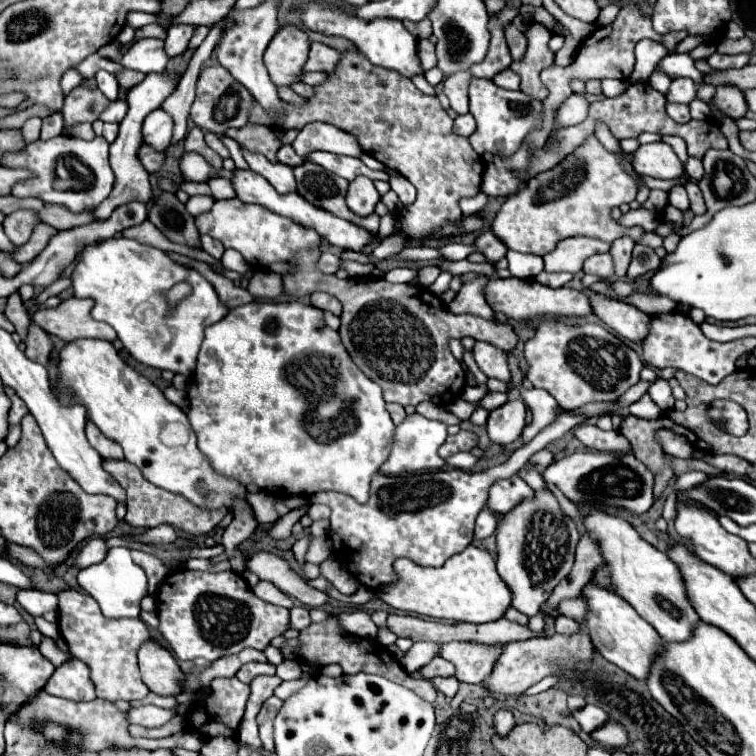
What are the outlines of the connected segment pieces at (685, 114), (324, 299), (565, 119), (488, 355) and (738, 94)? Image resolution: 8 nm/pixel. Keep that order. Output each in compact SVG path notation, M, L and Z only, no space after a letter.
M667 102L667 114L677 120L677 122L689 122L691 116L689 116L689 106L687 104L669 104Z
M313 292L311 294L311 304L317 306L319 310L331 310L335 316L341 314L341 302L331 296L331 294L325 294L325 292Z
M571 94L555 112L555 124L563 128L579 124L585 120L587 112L589 112L589 100L581 94Z
M475 342L473 358L487 378L497 378L503 380L505 384L511 382L511 374L507 368L507 354L501 348L489 342Z
M723 84L717 86L717 92L713 96L713 102L717 108L721 108L729 118L741 118L747 112L747 104L745 104L745 96L743 92L733 86L733 84Z

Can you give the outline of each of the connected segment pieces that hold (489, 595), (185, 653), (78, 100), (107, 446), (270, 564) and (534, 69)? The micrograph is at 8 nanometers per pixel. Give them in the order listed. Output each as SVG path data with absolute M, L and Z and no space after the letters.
M477 546L451 556L439 568L423 568L409 558L399 558L393 564L397 580L379 588L377 596L397 610L415 612L431 618L445 618L453 622L491 622L503 616L511 604L511 592L495 570L493 556Z
M179 568L171 572L157 592L157 616L163 640L179 660L205 658L209 662L237 654L243 648L263 650L275 636L287 630L289 610L265 604L253 596L245 578L233 570L209 574Z
M79 84L65 96L65 106L61 110L65 126L73 126L77 122L93 124L99 120L101 112L109 108L109 104L111 100L99 88L87 88Z
M87 422L87 440L89 444L103 456L103 458L123 458L121 446L115 440L109 440L105 434L99 432L99 428L93 422Z
M255 552L245 560L245 570L257 574L261 580L273 582L281 592L287 592L289 596L297 598L307 608L317 608L327 602L327 594L309 586L303 576L299 576L289 562L273 552Z
M531 22L525 32L525 38L527 38L527 52L523 60L511 64L511 70L521 76L521 90L525 94L545 100L545 96L549 96L549 90L545 88L545 84L541 84L539 74L541 70L553 64L553 52L547 46L551 32L543 24Z

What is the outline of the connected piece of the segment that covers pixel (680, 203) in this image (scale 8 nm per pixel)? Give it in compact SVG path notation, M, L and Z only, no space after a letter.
M677 184L677 186L673 186L669 190L669 204L679 208L679 210L687 210L689 208L689 198L687 198L687 192L685 192L685 188L681 184Z

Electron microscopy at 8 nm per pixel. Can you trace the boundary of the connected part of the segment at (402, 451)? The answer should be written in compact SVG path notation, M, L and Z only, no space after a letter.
M409 414L395 430L395 442L391 448L389 458L385 460L385 464L381 466L383 474L389 476L403 476L403 474L411 474L417 470L439 470L441 466L445 466L445 460L439 458L437 450L439 446L447 440L447 426L435 420L427 420L421 414Z

